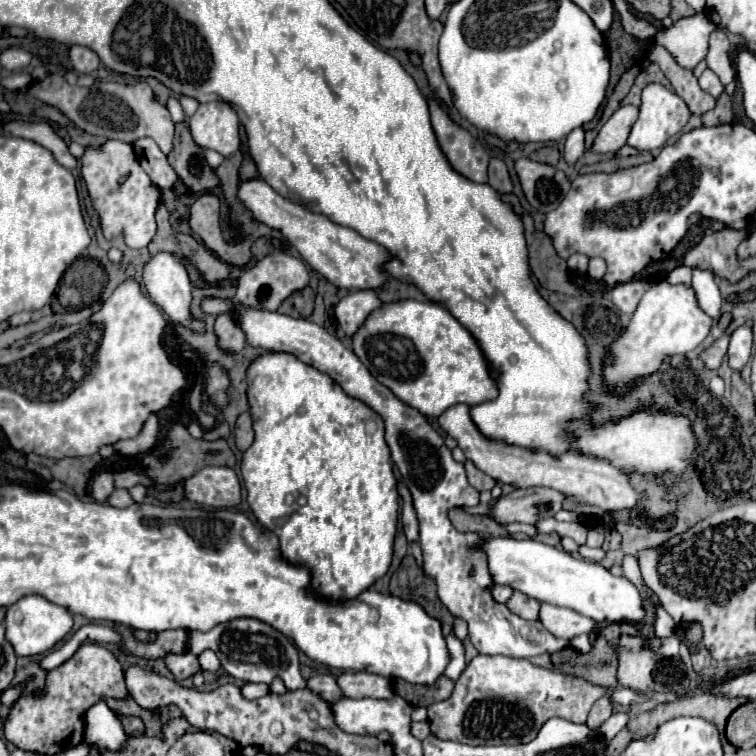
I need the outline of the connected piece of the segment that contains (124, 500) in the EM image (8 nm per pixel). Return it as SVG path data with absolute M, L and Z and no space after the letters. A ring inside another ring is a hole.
M116 490L116 492L110 496L108 504L114 506L114 508L126 508L126 506L132 504L132 496L130 496L128 490Z

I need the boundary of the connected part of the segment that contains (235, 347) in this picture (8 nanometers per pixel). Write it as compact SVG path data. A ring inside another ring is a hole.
M220 314L216 318L216 334L218 334L218 342L224 350L230 352L240 352L246 344L246 336L242 332L242 328L238 326L236 318L232 314Z

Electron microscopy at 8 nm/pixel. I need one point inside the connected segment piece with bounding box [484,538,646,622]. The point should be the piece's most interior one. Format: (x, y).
(550, 575)

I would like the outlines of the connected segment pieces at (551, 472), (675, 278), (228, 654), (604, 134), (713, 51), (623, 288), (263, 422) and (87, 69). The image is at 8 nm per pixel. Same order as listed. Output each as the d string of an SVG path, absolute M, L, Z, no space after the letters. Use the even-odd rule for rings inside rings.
M456 404L450 410L446 410L438 418L438 424L448 436L456 438L464 456L472 460L476 468L496 478L500 484L506 484L506 486L514 484L518 488L548 486L548 488L560 490L572 500L578 500L580 504L598 506L602 510L634 508L644 498L644 494L630 484L630 478L618 468L614 468L612 464L608 464L606 460L592 460L590 456L578 456L570 452L564 456L552 456L550 452L536 452L536 450L506 444L502 440L486 438L472 422L470 406L466 404Z
M678 266L666 276L666 282L670 284L690 284L690 280L692 280L692 270L688 266Z
M236 618L226 624L216 624L208 632L188 632L186 640L188 652L200 654L202 650L210 648L220 658L222 668L244 682L264 682L270 684L272 678L280 676L288 690L298 690L306 686L306 680L300 676L300 662L298 662L298 650L296 646L278 630L274 630L270 624L256 620L256 618Z
M620 106L610 116L610 120L600 128L592 152L596 154L618 152L626 144L630 128L636 122L636 118L638 118L638 106Z
M716 28L710 36L710 50L708 50L708 56L706 56L706 62L708 62L708 68L712 72L718 74L720 82L726 86L734 80L736 76L736 70L732 66L732 56L730 56L730 42L726 38L726 34Z
M632 280L628 284L618 284L612 292L610 292L610 300L624 312L624 314L632 314L642 298L642 294L650 288L650 282L646 280Z
M266 352L262 354L246 372L248 376L248 402L250 402L250 414L254 420L254 444L244 452L242 458L242 478L244 486L248 490L248 504L262 524L264 530L278 536L280 542L280 554L284 560L288 560L294 566L302 566L310 570L310 590L326 600L352 600L360 592L368 590L378 578L382 578L390 564L392 564L392 546L394 546L394 534L398 524L398 490L396 490L396 476L392 470L390 450L384 442L384 424L380 416L368 408L364 402L348 396L330 376L318 372L316 368L300 362L296 356L286 352Z
M72 46L70 48L70 64L78 74L92 74L98 70L98 56L86 46Z

